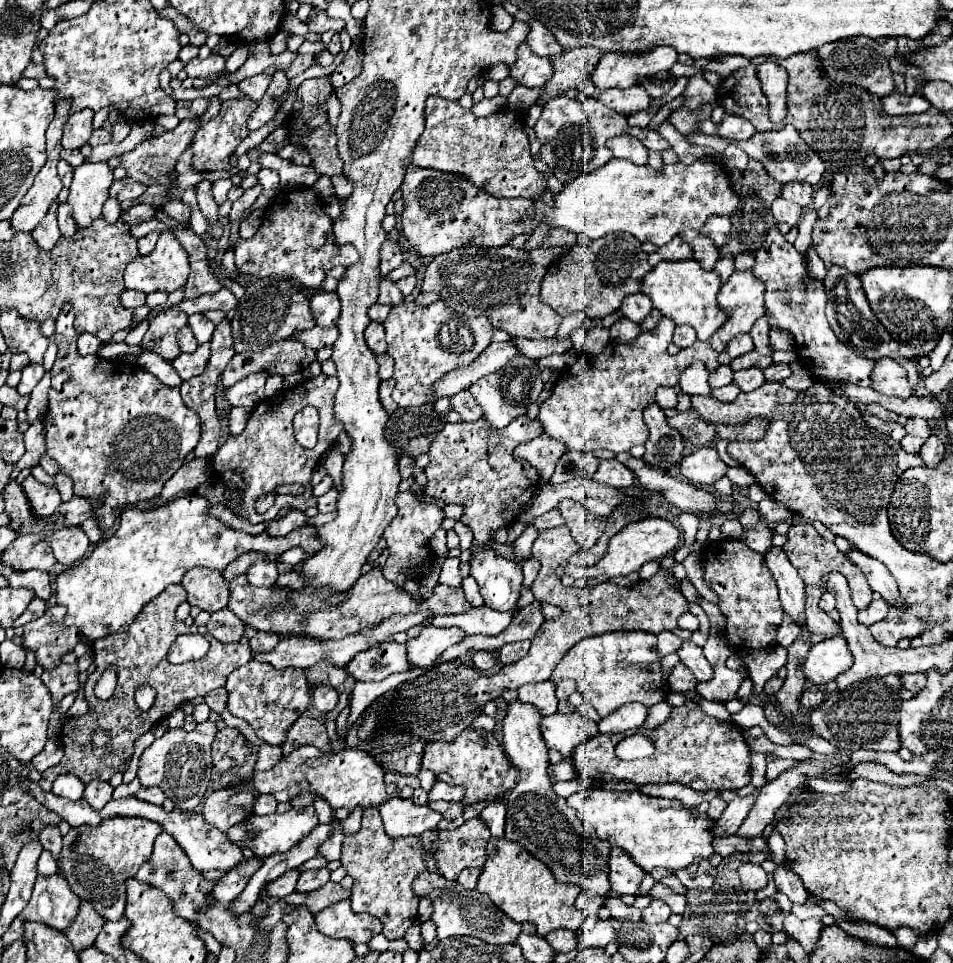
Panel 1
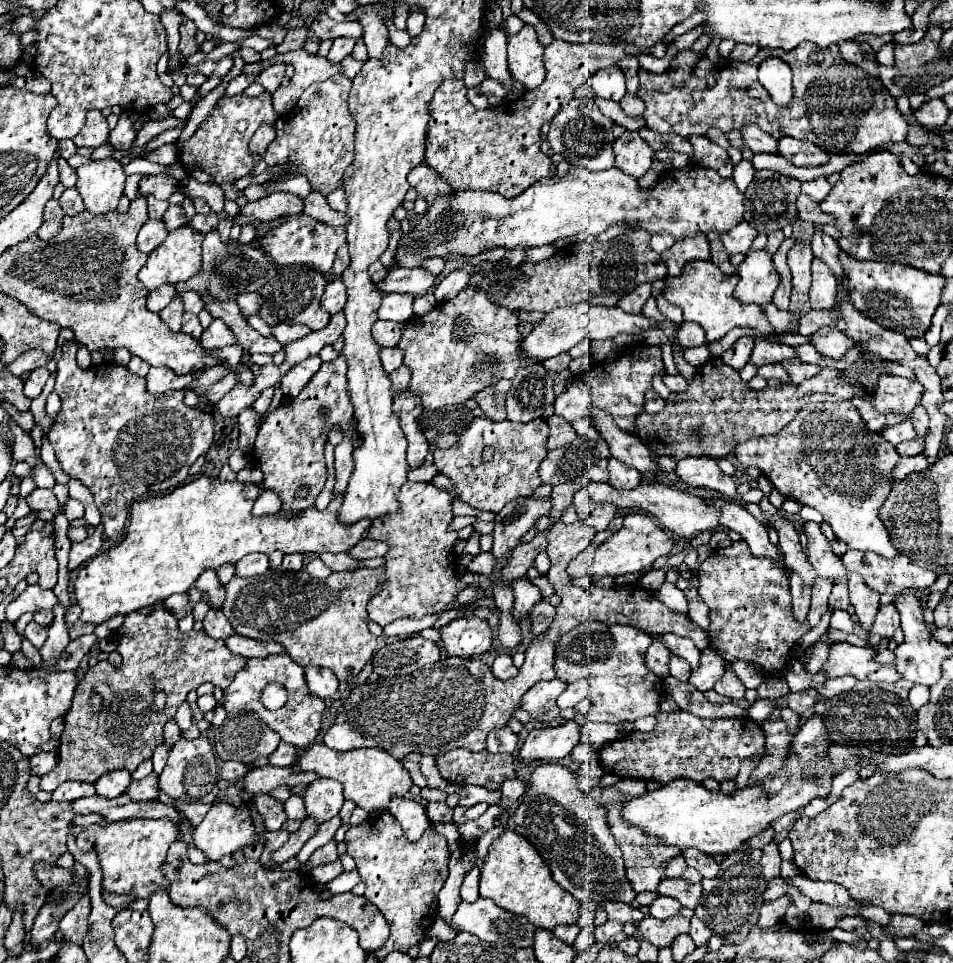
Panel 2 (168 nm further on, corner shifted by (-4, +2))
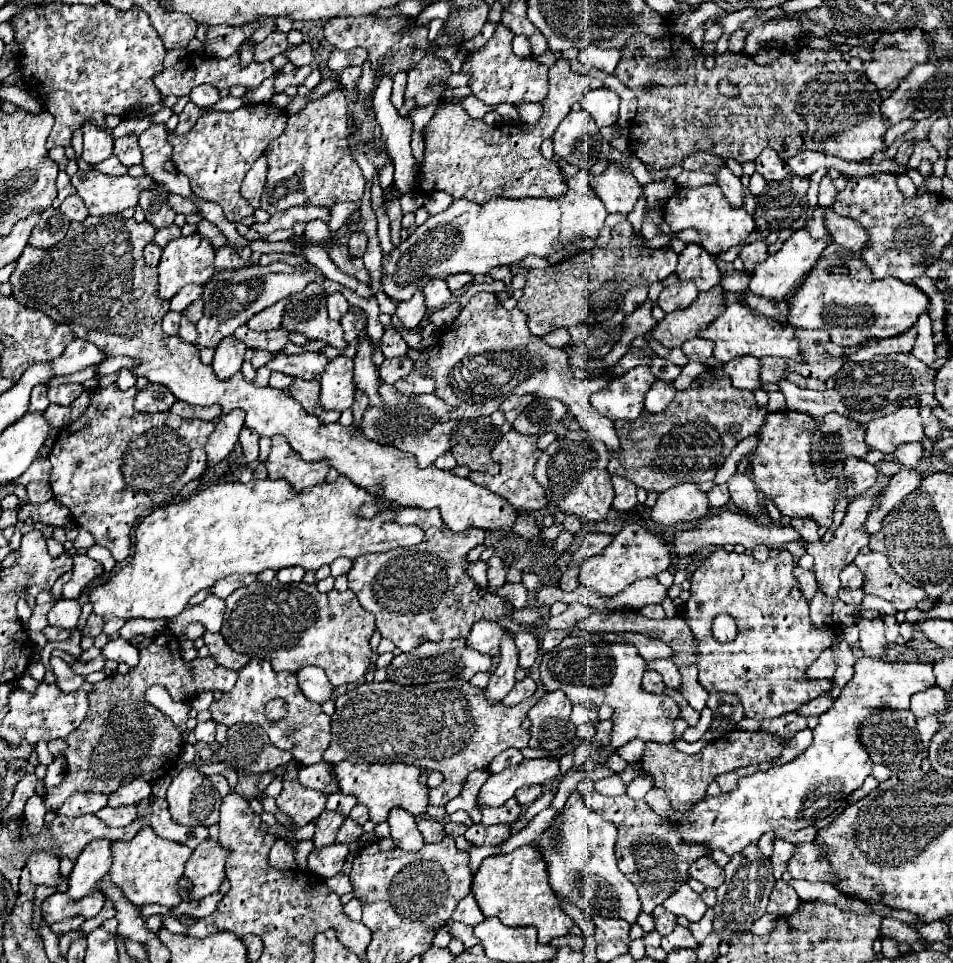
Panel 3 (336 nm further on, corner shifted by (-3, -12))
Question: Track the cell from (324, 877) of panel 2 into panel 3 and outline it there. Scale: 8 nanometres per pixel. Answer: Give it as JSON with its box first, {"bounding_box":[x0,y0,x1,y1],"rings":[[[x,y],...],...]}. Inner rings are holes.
{"bounding_box":[324,874,352,896],"rings":[[[344,874],[326,878],[324,882],[326,882],[326,886],[328,886],[334,894],[338,894],[338,896],[342,896],[342,894],[346,894],[346,892],[352,892],[352,884],[350,884],[348,876],[344,876]]]}

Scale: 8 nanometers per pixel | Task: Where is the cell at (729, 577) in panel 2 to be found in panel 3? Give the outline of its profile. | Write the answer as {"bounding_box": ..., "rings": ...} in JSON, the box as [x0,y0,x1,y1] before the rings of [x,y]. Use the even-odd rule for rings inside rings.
{"bounding_box":[682,550,832,720],"rings":[[[716,550],[712,552],[706,562],[692,574],[692,586],[690,586],[690,600],[684,604],[682,618],[692,628],[694,636],[700,644],[700,668],[698,668],[698,682],[708,692],[734,692],[738,694],[744,714],[762,720],[772,716],[782,716],[788,712],[796,712],[804,702],[828,692],[832,688],[830,680],[818,680],[810,682],[806,680],[804,672],[806,668],[820,656],[822,650],[832,646],[830,632],[820,632],[814,628],[810,616],[808,616],[808,602],[800,594],[800,584],[792,576],[794,558],[790,552],[782,550],[776,558],[768,558],[766,564],[758,564],[754,556],[750,554],[738,554],[738,552],[726,552]],[[718,614],[728,614],[738,624],[738,636],[730,644],[718,644],[712,638],[712,620]]]}

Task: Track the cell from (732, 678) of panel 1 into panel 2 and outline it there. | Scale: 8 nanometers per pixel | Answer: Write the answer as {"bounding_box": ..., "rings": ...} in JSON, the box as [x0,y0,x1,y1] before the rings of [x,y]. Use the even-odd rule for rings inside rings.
{"bounding_box":[689,648,725,692],"rings":[[[707,648],[705,652],[701,652],[701,664],[697,666],[697,670],[691,672],[691,678],[689,682],[701,690],[701,692],[707,692],[713,688],[713,684],[723,676],[725,672],[725,666],[723,666],[723,660],[713,654],[711,648]]]}

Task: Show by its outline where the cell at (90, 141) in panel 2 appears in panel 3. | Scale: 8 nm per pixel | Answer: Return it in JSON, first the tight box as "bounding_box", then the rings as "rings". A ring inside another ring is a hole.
{"bounding_box":[82,122,114,164],"rings":[[[86,122],[82,126],[84,132],[84,146],[82,146],[82,160],[86,160],[88,164],[100,164],[102,160],[106,160],[108,156],[112,156],[112,144],[114,138],[108,130],[98,130],[92,122]]]}

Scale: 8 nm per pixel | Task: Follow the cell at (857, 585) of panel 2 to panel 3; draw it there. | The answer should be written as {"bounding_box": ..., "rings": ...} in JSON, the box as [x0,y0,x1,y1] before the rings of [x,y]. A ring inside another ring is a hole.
{"bounding_box":[858,618,886,658],"rings":[[[860,618],[858,620],[858,630],[860,630],[860,648],[862,648],[862,652],[866,656],[872,656],[872,658],[884,656],[884,646],[886,646],[884,622],[880,618],[874,618],[874,620]]]}

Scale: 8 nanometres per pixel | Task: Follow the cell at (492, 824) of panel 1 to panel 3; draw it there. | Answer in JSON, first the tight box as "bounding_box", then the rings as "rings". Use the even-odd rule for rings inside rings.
{"bounding_box":[514,786,542,806],"rings":[[[528,786],[528,788],[518,790],[518,792],[514,794],[514,798],[516,798],[516,802],[518,802],[520,806],[526,806],[526,804],[532,804],[540,794],[542,794],[542,788],[540,788],[540,786]]]}

